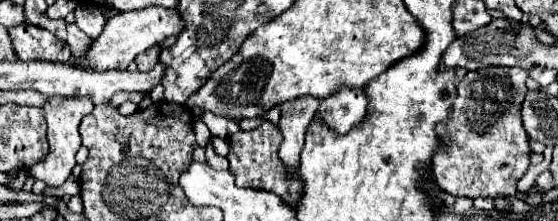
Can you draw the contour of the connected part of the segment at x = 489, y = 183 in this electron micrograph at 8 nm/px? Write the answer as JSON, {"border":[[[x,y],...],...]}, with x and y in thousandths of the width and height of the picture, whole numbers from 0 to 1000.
{"border":[[[867,303],[853,321],[839,321],[824,367],[810,502],[803,548],[785,557],[785,674],[774,710],[778,810],[799,873],[814,891],[889,891],[889,882],[925,882],[925,819],[943,783],[950,747],[950,665],[946,611],[935,575],[935,529],[928,520],[928,484],[943,430],[943,321],[928,303]]]}

